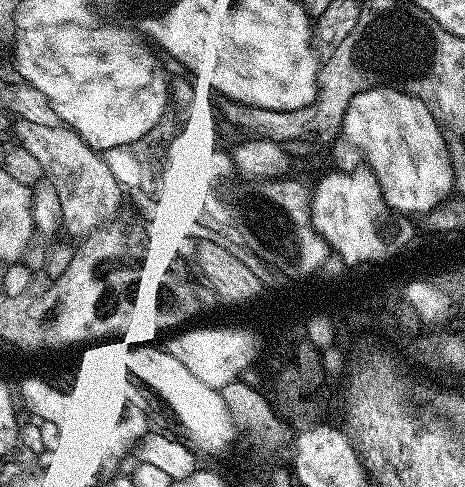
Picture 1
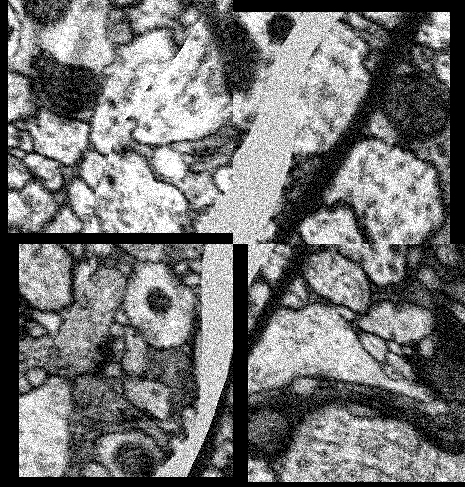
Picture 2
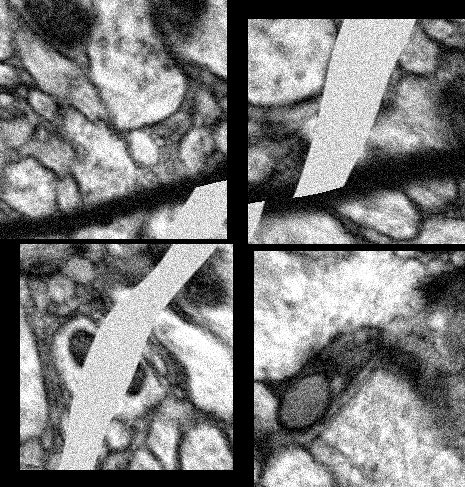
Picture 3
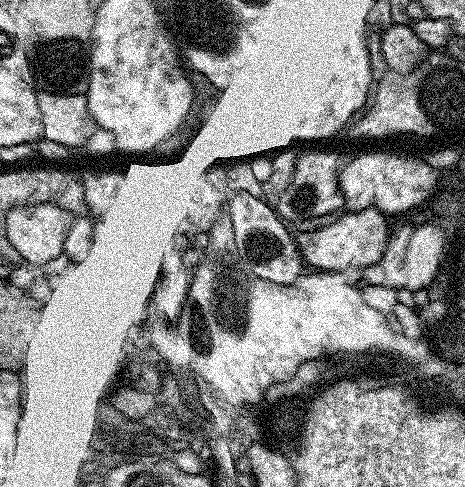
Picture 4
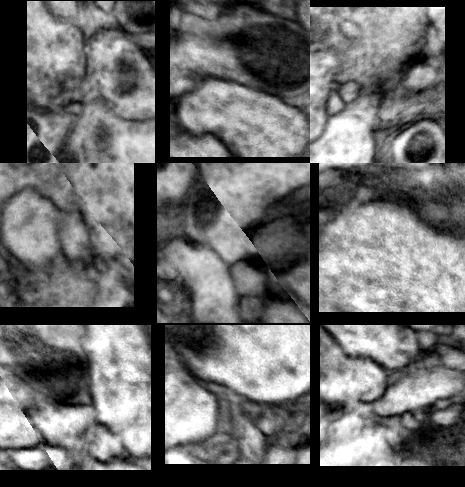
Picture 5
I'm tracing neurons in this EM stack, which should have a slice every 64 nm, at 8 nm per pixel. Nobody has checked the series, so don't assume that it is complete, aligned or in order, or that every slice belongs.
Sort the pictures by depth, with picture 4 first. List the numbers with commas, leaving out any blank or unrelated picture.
4, 2, 5, 3, 1

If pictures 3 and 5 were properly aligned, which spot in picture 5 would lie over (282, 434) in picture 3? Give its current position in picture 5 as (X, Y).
(278, 308)

